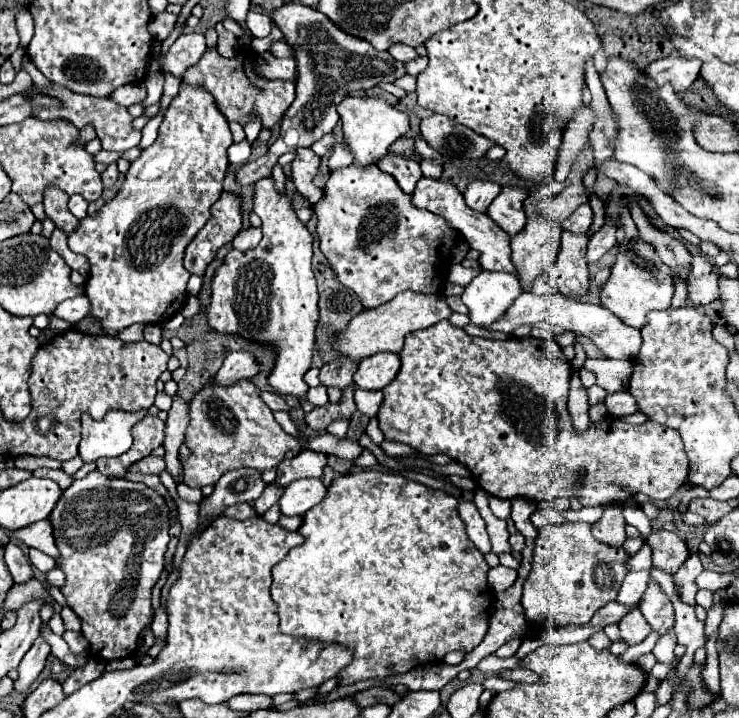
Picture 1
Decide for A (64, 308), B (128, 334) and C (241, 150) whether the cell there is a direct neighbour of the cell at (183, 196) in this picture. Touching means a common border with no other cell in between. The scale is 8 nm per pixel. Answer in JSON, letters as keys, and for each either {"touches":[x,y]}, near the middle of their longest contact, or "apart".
{"A":{"touches":[90,303]},"B":{"touches":[128,326]},"C":{"touches":[227,156]}}

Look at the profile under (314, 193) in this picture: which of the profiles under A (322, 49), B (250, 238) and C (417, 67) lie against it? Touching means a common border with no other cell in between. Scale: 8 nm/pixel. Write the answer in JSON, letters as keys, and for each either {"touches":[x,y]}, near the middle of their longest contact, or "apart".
{"A":{"touches":[302,146]},"B":"apart","C":"apart"}

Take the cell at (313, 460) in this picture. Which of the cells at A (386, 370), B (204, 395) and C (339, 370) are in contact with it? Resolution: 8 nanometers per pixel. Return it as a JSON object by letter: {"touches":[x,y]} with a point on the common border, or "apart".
{"A":"apart","B":{"touches":[288,458]},"C":"apart"}

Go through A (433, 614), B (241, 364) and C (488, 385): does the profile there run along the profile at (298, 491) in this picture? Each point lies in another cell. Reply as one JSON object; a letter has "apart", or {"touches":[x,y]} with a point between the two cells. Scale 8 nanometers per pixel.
{"A":{"touches":[316,503]},"B":"apart","C":"apart"}

